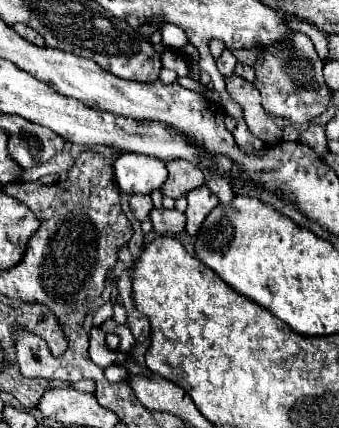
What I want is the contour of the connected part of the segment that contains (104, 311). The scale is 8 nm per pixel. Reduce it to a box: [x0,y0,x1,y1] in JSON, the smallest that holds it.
[93,301,113,326]

